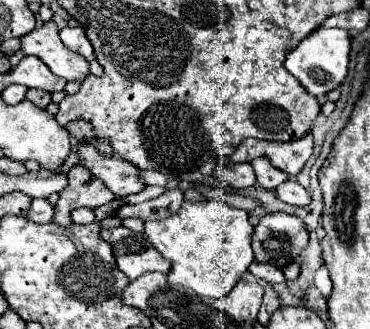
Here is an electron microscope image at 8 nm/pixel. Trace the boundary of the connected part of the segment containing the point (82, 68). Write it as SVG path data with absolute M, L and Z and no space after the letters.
M54 20L44 22L40 28L22 36L20 42L22 42L24 54L32 54L40 58L56 76L66 78L68 82L84 80L90 74L86 58L78 56L76 52L68 50L62 44L58 36L58 26Z

